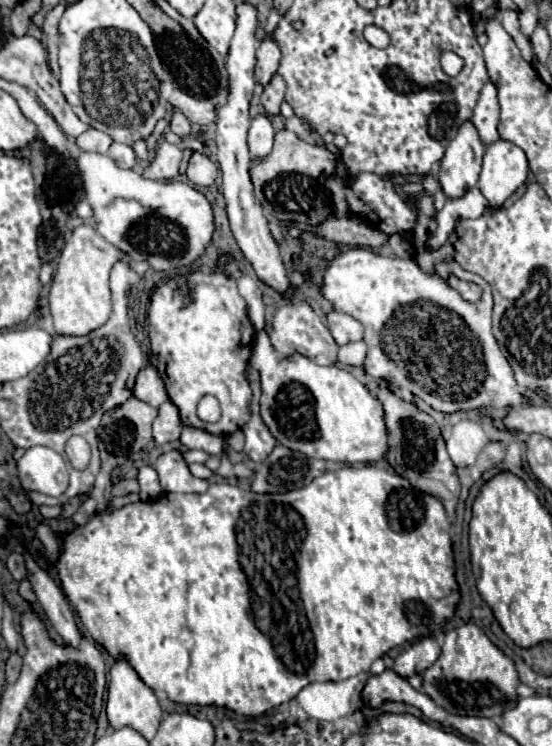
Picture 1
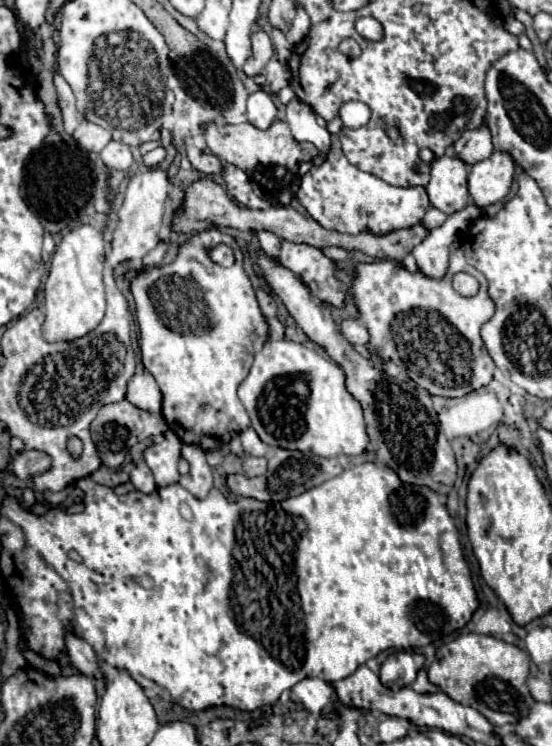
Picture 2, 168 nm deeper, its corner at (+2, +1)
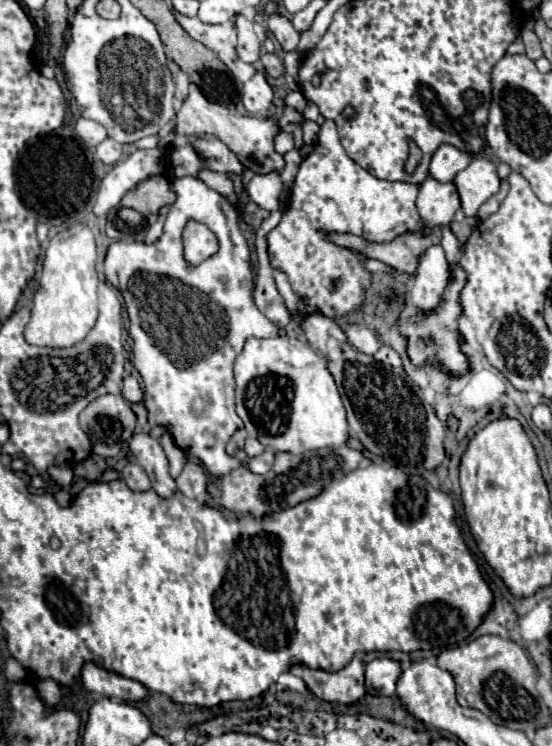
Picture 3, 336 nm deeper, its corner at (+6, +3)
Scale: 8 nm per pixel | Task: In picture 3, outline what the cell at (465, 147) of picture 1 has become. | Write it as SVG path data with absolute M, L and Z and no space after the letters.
M427 179L421 183L417 197L417 211L423 221L423 233L429 235L435 227L447 227L453 215L461 207L457 189L453 183L441 185L439 181Z

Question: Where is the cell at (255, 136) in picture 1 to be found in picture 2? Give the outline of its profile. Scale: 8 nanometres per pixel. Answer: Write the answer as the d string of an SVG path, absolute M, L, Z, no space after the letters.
M255 91L247 101L247 119L257 129L269 129L277 119L277 107L267 91Z

